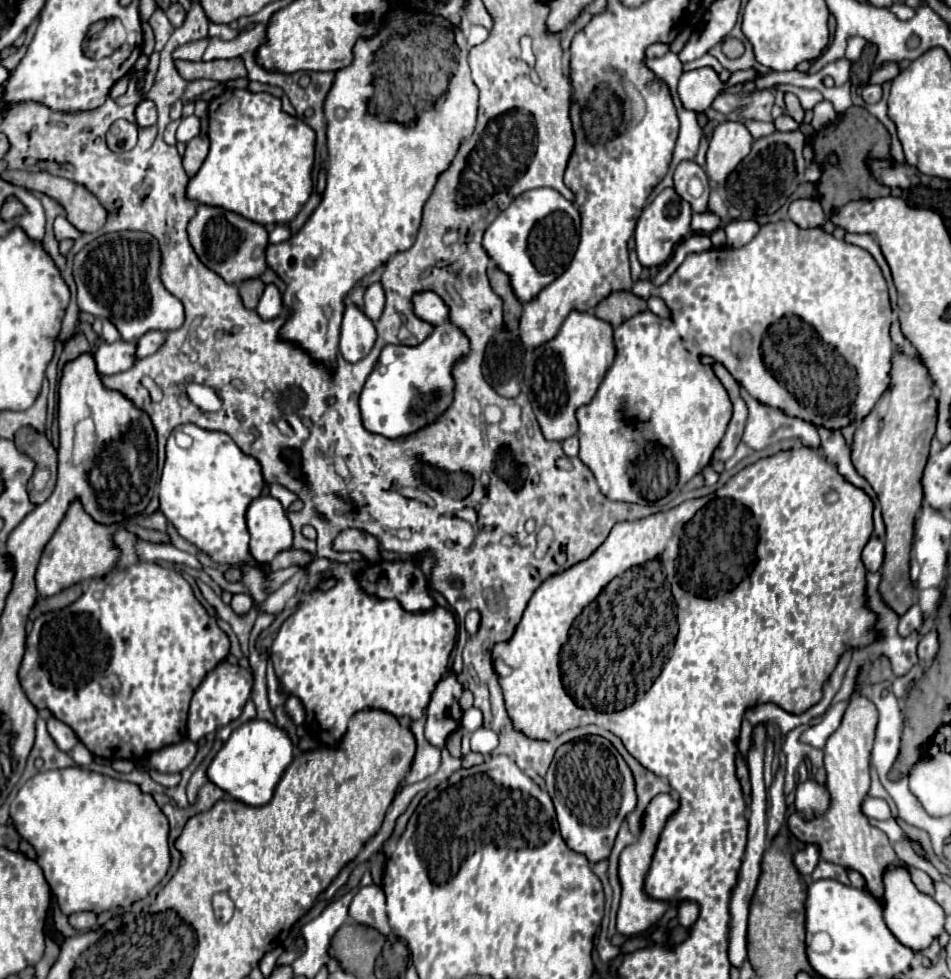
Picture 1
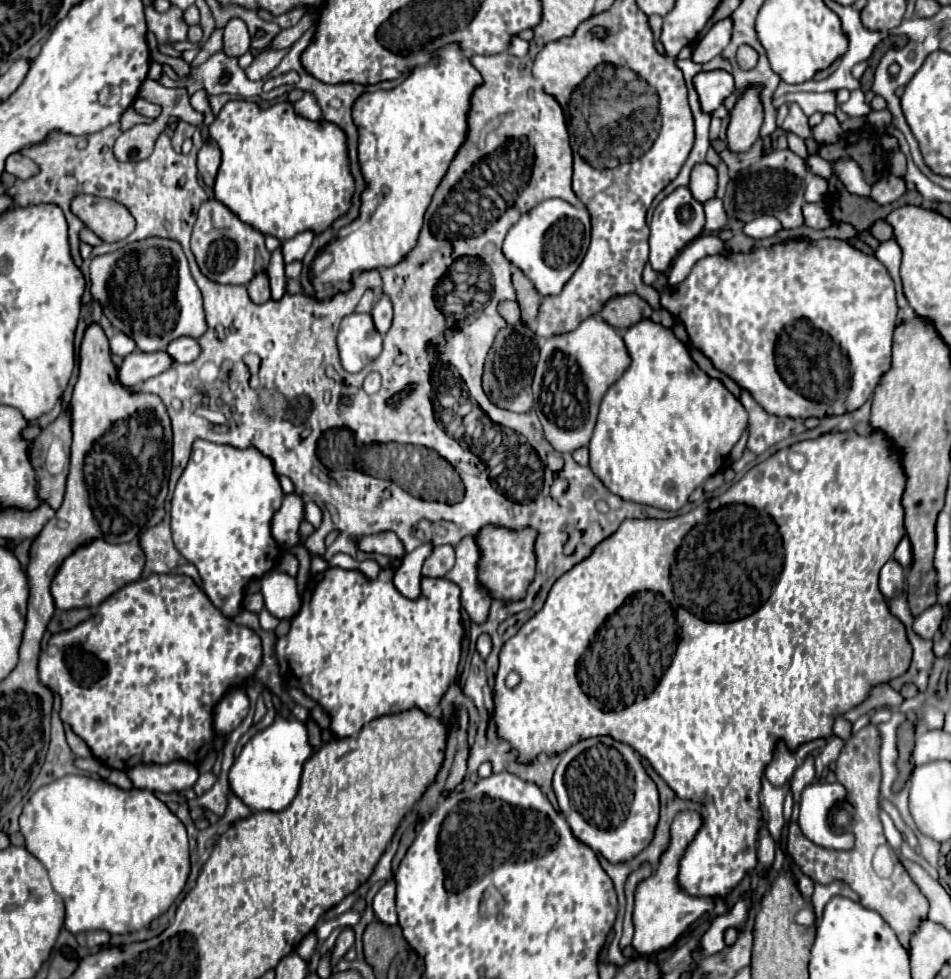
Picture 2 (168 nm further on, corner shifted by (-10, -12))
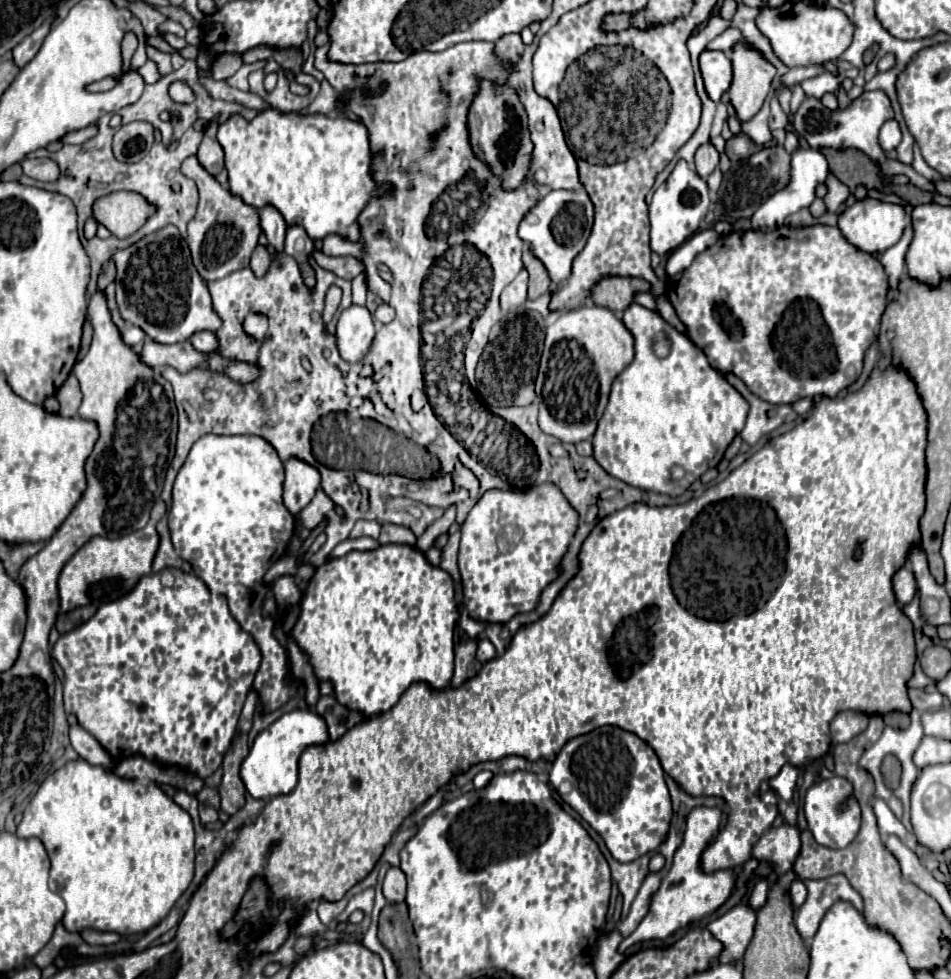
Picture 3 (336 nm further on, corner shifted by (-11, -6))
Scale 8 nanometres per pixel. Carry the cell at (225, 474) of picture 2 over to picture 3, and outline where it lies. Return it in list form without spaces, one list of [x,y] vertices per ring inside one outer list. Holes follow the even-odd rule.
[[[204,435],[192,445],[184,465],[176,475],[172,489],[172,505],[168,515],[176,553],[180,553],[180,557],[192,565],[192,571],[206,583],[206,587],[212,593],[226,597],[230,613],[236,617],[242,629],[246,629],[254,637],[254,641],[262,651],[262,663],[256,671],[252,687],[258,693],[264,713],[280,709],[284,703],[296,697],[298,691],[294,679],[288,679],[290,661],[286,649],[274,637],[276,617],[262,615],[262,601],[268,591],[268,587],[264,585],[264,575],[272,567],[272,563],[284,555],[286,547],[294,537],[297,524],[297,518],[288,513],[288,509],[282,503],[282,483],[284,483],[284,465],[276,449],[272,449],[272,445],[268,445],[268,441],[264,441],[262,437]]]

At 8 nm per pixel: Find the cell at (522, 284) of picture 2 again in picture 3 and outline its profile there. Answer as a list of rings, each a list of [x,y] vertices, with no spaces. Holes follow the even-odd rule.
[[[530,249],[524,251],[522,259],[524,259],[524,267],[526,267],[528,273],[530,273],[528,297],[530,297],[530,299],[536,299],[536,297],[540,297],[542,293],[548,293],[548,291],[550,291],[550,283],[552,283],[552,279],[548,277],[548,271],[544,269],[542,261],[536,259],[536,257],[532,255]]]

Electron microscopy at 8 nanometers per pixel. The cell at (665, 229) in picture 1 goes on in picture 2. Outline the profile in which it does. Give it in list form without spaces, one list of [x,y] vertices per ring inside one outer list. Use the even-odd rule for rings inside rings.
[[[679,187],[675,189],[671,195],[667,195],[655,209],[653,219],[651,219],[651,235],[649,235],[649,247],[651,247],[651,255],[649,255],[649,263],[657,273],[665,273],[673,259],[677,257],[677,253],[691,243],[695,237],[701,235],[705,225],[705,213],[703,213],[703,205],[697,203],[691,197],[691,191],[687,187]]]

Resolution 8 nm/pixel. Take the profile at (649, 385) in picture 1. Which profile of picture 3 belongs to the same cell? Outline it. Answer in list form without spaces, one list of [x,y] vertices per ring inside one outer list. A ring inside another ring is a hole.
[[[632,303],[624,311],[622,321],[636,339],[636,357],[614,379],[612,397],[608,401],[608,407],[592,439],[594,459],[612,477],[632,487],[676,497],[676,495],[682,495],[704,471],[720,463],[726,447],[744,427],[744,421],[748,415],[748,403],[744,401],[744,397],[740,397],[740,393],[736,393],[736,389],[732,389],[732,385],[716,369],[710,367],[704,351],[698,349],[684,333],[668,325],[656,311],[650,311],[638,303]],[[658,331],[668,333],[672,341],[672,351],[666,359],[658,359],[652,351],[652,337]]]

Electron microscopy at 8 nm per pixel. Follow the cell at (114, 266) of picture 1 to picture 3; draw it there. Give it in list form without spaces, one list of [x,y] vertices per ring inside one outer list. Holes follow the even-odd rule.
[[[174,225],[146,235],[124,251],[116,251],[116,301],[126,321],[138,325],[158,343],[188,341],[198,331],[216,331],[222,321],[212,309],[206,281],[198,275],[186,241]]]

